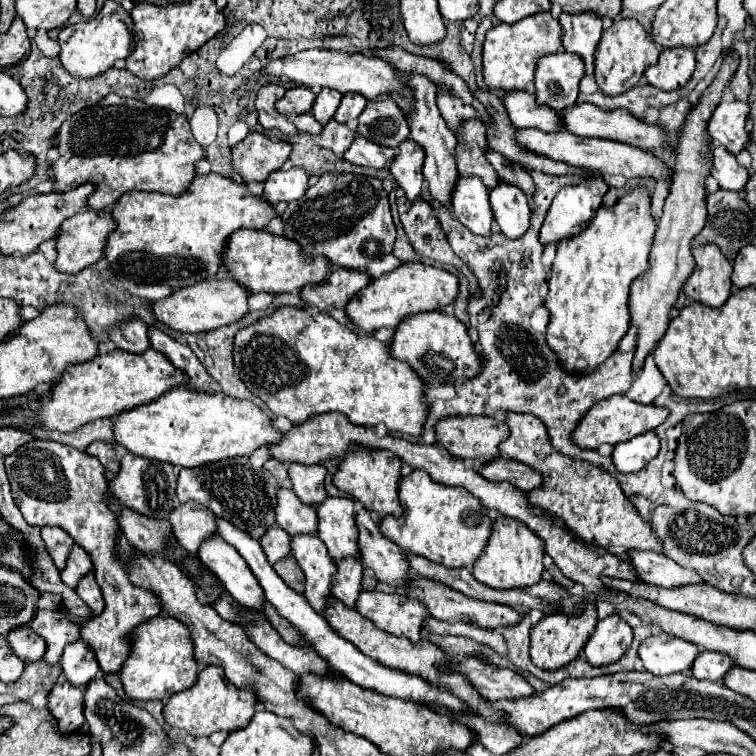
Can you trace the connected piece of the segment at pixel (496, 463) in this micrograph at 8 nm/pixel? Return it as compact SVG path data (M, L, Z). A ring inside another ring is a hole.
M496 458L488 464L484 464L480 474L484 478L488 478L490 482L504 482L506 480L524 492L530 492L530 490L536 490L542 486L540 472L536 472L516 460L508 460L508 458Z

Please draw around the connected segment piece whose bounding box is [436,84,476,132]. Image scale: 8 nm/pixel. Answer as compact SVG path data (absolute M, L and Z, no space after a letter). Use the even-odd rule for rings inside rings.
M438 84L438 96L436 96L440 114L444 116L448 128L452 128L452 132L458 132L458 126L468 120L468 118L476 118L476 110L468 104L464 104L460 98L452 96L448 92L448 88L444 84Z

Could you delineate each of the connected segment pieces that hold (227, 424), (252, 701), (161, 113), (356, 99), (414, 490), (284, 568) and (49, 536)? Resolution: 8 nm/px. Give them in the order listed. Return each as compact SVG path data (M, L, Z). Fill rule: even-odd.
M178 386L164 392L158 400L132 408L114 420L116 442L128 452L170 462L180 468L196 468L202 464L250 456L260 446L270 446L282 440L282 432L274 428L272 420L252 402L230 398L222 392L208 394Z
M202 668L198 674L198 680L192 688L174 694L170 702L164 706L164 720L170 726L182 728L192 736L210 736L212 732L224 730L224 732L234 732L240 728L246 728L246 724L254 716L254 706L256 706L256 696L248 688L236 688L228 684L222 676L222 668Z
M108 94L98 104L68 116L58 136L60 142L56 148L60 150L60 158L50 166L54 174L54 190L66 192L86 182L96 184L96 192L88 198L90 210L104 210L108 204L114 204L122 194L132 190L180 196L196 176L196 162L204 158L204 148L194 140L188 118L184 114L176 114L172 110L162 110L156 106L146 106L140 100L120 98L116 94Z
M348 92L348 94L342 96L342 102L340 102L338 110L336 110L334 120L344 124L348 118L358 118L362 114L364 106L366 106L366 98L364 96L360 96L356 92Z
M414 470L410 476L400 480L400 504L404 508L402 524L392 516L382 518L380 528L394 544L408 554L418 554L430 562L446 568L462 568L474 564L488 544L492 532L492 518L486 508L464 488L452 488L436 484L424 470Z
M286 556L284 560L278 560L274 564L276 574L296 592L304 592L304 572L300 570L300 566L296 564L296 560L292 556Z
M44 526L42 528L42 540L46 542L46 548L48 548L48 554L52 556L54 564L58 570L64 568L66 564L66 558L68 558L68 552L74 544L74 540L58 526Z

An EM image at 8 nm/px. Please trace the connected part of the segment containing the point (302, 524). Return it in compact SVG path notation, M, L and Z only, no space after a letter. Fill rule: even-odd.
M278 488L276 490L276 522L290 536L294 534L316 534L316 510L300 498L292 490Z

